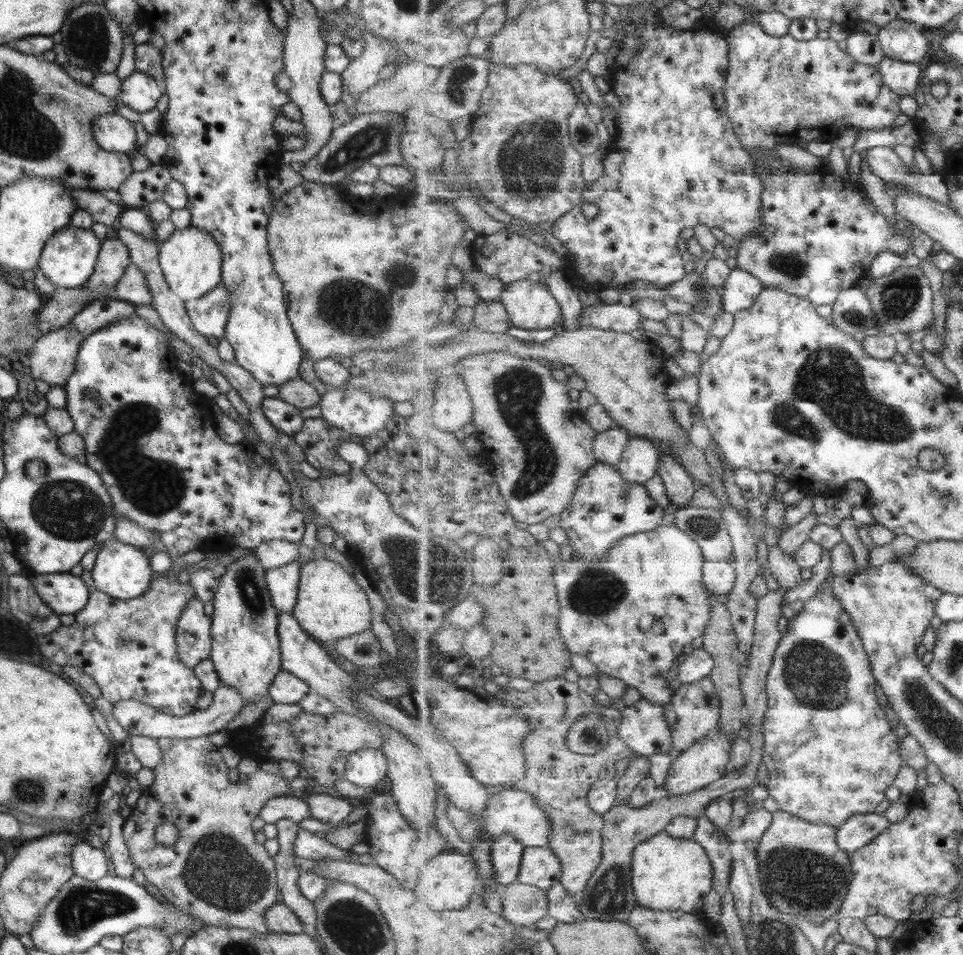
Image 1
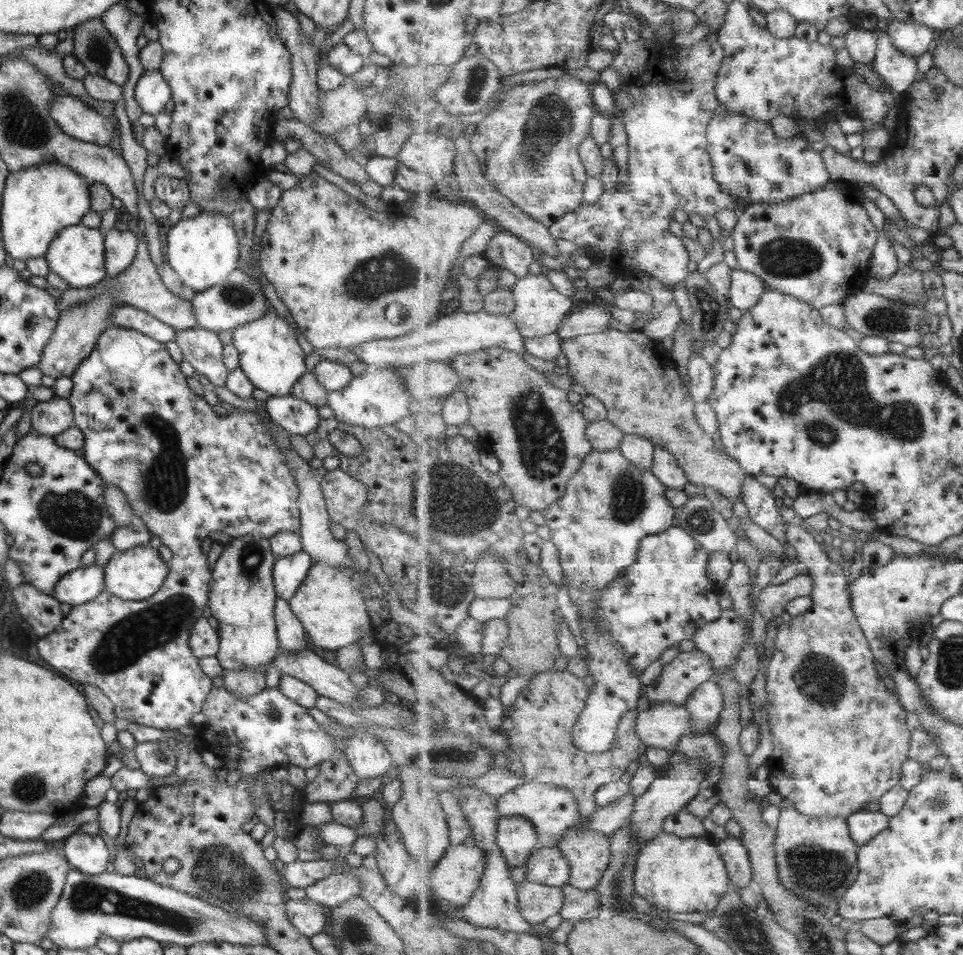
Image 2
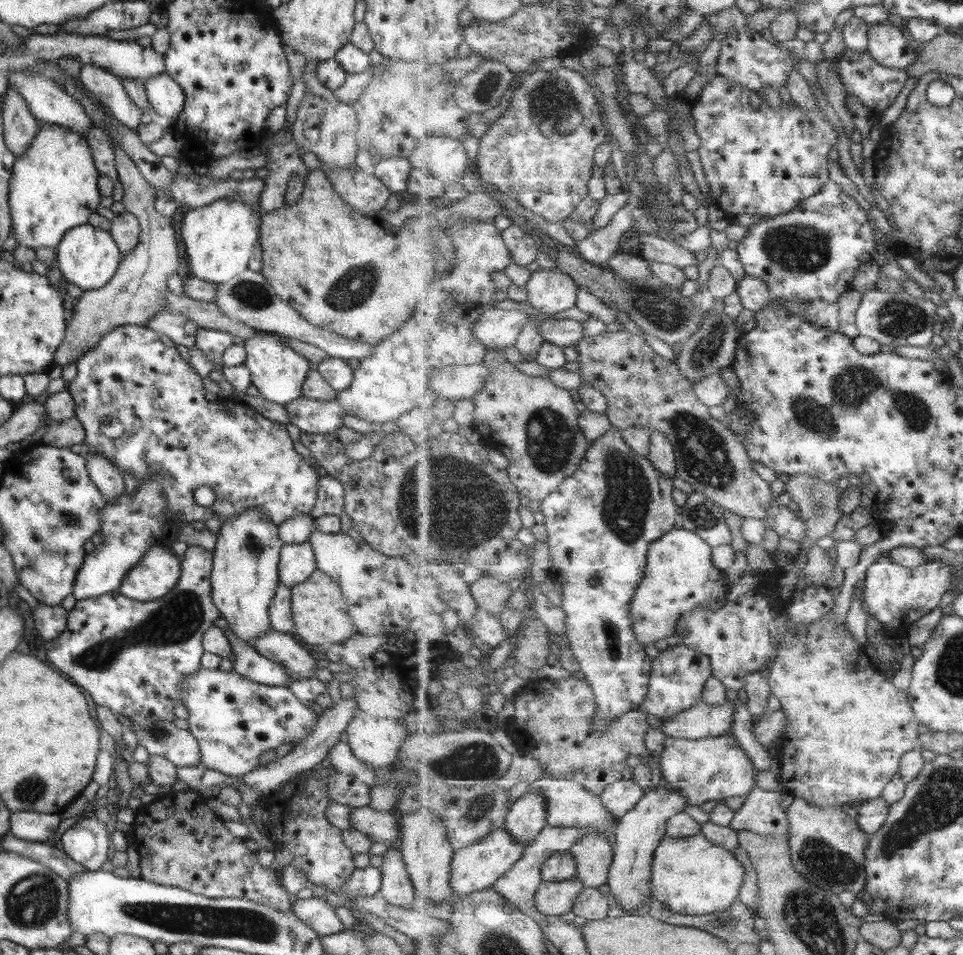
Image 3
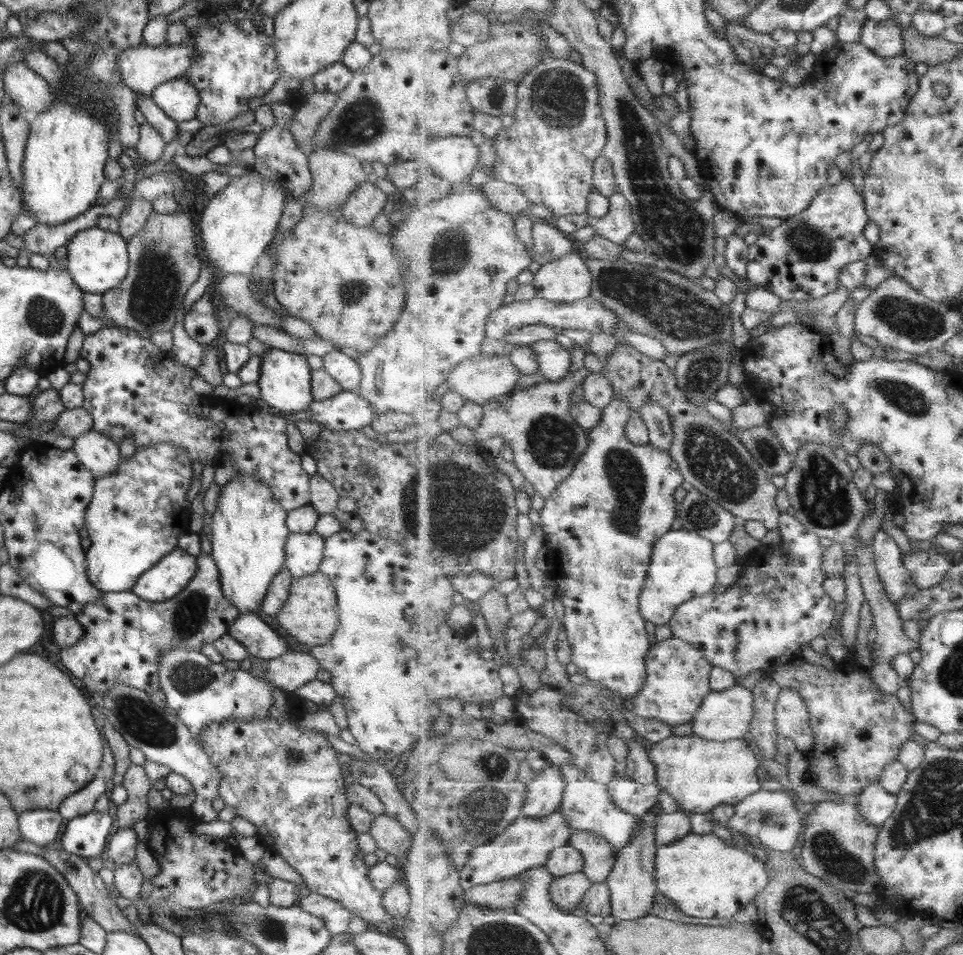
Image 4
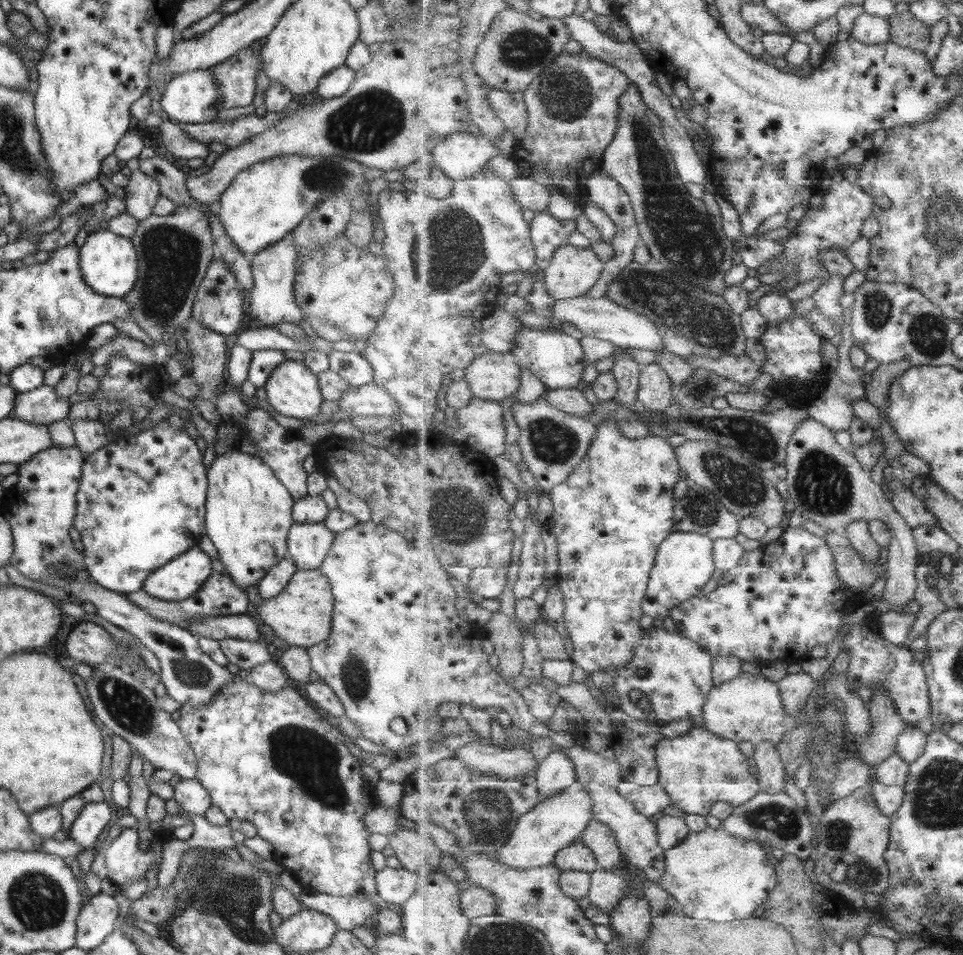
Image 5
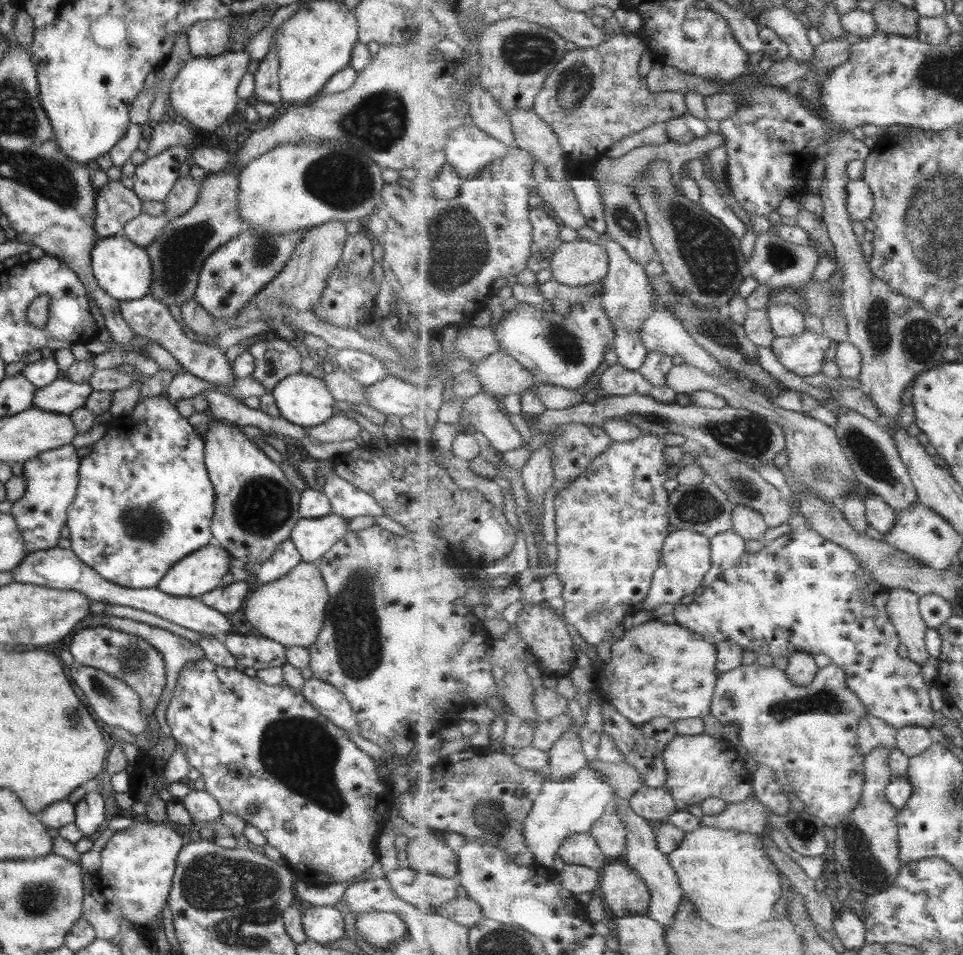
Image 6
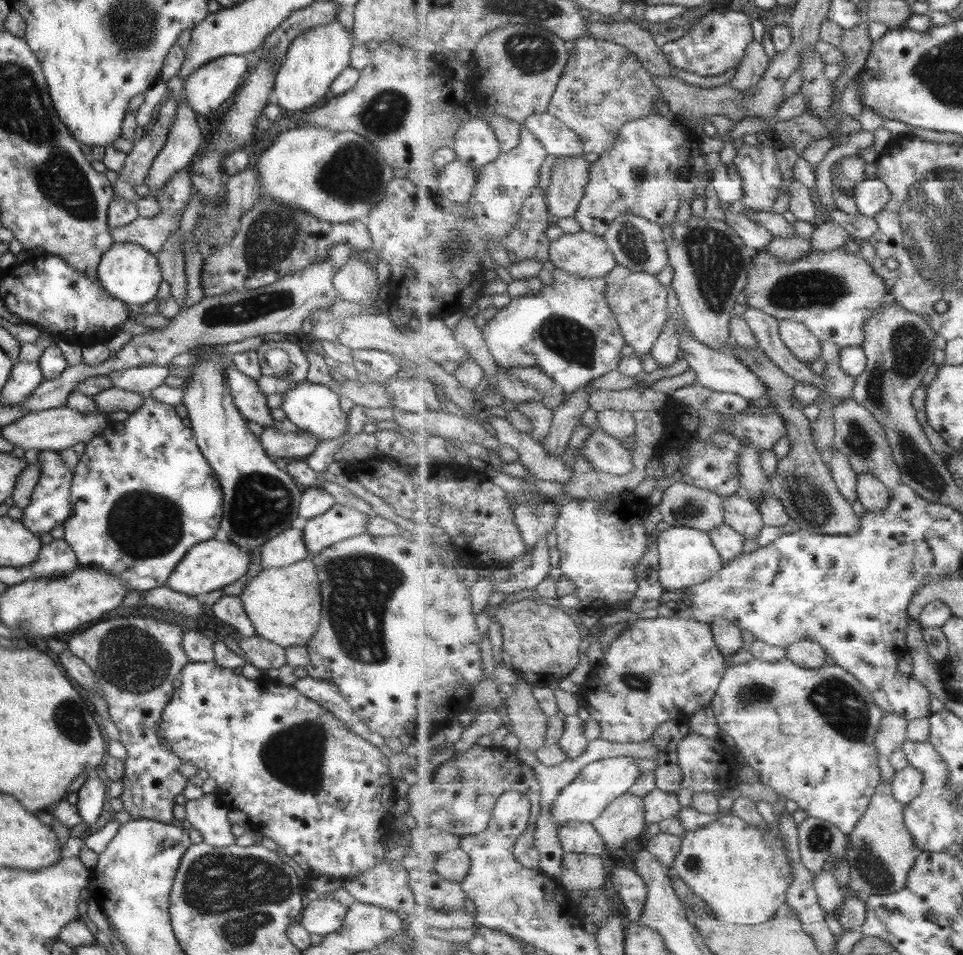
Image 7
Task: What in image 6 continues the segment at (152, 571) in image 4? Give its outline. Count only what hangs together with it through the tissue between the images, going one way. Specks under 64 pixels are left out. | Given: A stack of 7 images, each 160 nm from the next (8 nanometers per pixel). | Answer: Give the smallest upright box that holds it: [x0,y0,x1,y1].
[157,546,231,598]

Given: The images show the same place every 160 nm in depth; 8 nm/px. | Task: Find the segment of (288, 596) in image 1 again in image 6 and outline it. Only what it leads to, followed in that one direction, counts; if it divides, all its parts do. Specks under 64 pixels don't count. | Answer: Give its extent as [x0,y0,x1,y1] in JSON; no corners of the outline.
[289,513,347,564]

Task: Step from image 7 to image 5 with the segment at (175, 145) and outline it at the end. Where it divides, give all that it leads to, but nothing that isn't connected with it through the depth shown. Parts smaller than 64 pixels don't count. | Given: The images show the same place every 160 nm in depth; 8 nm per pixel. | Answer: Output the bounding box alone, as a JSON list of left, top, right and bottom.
[124,170,160,222]

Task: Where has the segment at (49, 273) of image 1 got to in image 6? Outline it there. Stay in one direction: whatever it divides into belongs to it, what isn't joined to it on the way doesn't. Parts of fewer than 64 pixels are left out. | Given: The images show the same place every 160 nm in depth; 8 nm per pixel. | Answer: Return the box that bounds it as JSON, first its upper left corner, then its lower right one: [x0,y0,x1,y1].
[89,235,151,300]

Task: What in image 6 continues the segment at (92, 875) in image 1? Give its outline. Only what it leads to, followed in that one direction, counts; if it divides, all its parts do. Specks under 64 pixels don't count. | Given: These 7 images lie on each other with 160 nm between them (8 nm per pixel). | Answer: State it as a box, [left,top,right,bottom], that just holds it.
[72,790,105,837]

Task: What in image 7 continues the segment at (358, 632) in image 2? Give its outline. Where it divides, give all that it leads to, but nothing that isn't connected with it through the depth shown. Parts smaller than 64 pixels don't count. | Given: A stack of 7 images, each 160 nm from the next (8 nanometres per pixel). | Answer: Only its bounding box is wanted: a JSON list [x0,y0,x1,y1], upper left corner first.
[239,557,319,649]

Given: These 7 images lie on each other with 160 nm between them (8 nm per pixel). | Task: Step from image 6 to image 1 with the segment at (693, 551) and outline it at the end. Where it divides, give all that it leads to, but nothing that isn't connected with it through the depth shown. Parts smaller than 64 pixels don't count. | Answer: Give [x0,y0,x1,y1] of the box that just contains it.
[556,522,711,704]

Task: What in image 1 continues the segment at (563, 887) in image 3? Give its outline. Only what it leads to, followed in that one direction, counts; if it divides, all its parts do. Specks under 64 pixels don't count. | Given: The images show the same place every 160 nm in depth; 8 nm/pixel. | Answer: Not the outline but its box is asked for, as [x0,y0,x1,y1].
[501,880,550,927]

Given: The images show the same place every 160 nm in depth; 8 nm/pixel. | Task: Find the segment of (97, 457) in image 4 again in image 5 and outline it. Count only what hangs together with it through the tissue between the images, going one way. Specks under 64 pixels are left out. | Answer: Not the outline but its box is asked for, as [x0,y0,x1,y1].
[71,420,109,460]

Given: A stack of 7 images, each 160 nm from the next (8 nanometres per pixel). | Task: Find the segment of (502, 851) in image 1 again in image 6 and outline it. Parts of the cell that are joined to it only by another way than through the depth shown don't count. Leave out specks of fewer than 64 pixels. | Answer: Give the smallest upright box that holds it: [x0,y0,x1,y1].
[545,722,588,782]

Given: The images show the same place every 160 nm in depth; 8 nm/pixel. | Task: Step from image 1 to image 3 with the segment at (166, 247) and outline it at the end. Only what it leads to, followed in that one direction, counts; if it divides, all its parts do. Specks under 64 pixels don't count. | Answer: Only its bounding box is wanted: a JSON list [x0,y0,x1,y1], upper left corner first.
[177,199,262,284]

